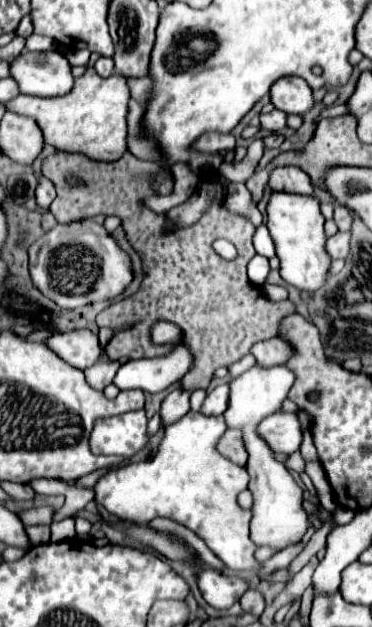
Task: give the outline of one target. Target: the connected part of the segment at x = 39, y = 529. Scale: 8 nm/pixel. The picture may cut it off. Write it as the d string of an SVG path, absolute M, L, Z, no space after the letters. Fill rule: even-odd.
M32 526L32 528L26 528L26 534L28 534L32 546L50 542L50 526Z

